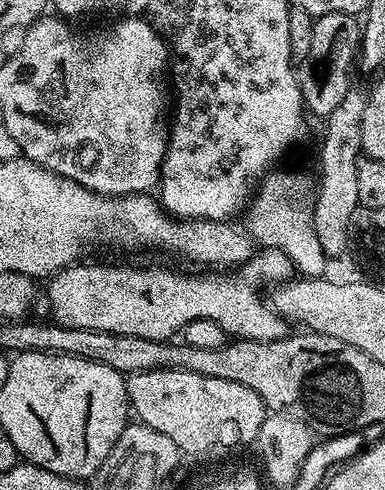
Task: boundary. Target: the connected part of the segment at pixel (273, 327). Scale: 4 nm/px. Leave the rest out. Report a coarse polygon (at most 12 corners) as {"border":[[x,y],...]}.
{"border":[[261,248],[235,271],[68,265],[51,320],[166,341],[214,319],[241,341],[289,336],[256,290],[293,276]]}

